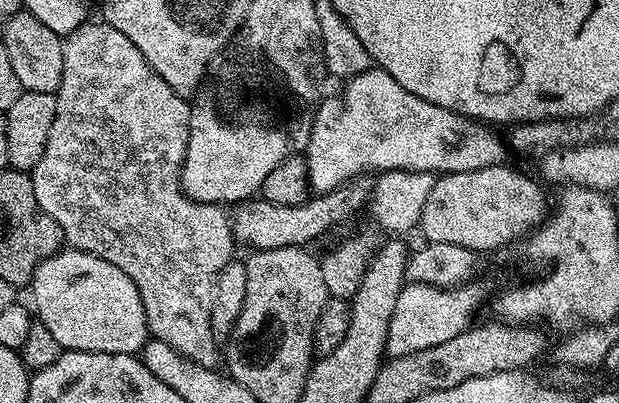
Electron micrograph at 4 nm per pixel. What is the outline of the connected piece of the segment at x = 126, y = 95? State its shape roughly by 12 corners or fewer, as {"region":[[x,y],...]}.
{"region":[[65,38],[36,203],[213,369],[230,213],[182,192],[191,102]]}

